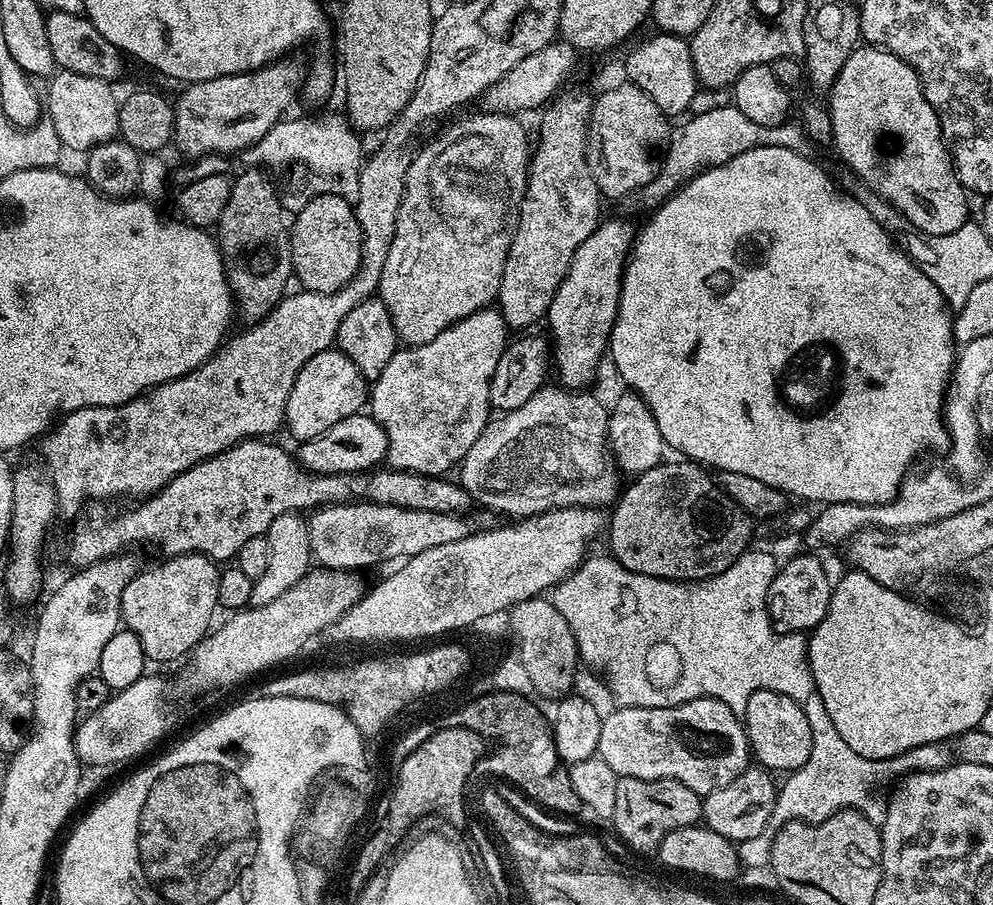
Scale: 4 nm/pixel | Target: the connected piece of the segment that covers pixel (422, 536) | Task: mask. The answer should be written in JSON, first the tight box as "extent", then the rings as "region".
{"extent":[307,502,474,570],"region":[[[367,502],[329,504],[315,509],[307,517],[312,559],[321,568],[345,570],[361,570],[360,568],[368,568],[371,564],[384,564],[387,560],[400,562],[409,556],[422,554],[422,550],[434,550],[434,546],[447,546],[449,542],[462,542],[462,538],[471,536],[474,531],[474,525],[469,516],[459,512],[436,513],[430,510],[382,506]]]}

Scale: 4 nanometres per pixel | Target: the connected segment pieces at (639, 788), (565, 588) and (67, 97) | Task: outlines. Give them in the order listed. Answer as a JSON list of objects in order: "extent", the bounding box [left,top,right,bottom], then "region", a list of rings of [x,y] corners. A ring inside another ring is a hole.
[{"extent":[610,776,702,852],"region":[[[621,776],[618,779],[618,802],[610,820],[616,823],[617,834],[630,847],[640,852],[648,852],[651,848],[653,851],[659,849],[666,834],[701,823],[702,796],[677,780],[643,780]]]},{"extent":[550,550,816,714],"region":[[[755,550],[743,552],[722,574],[699,582],[663,580],[646,574],[634,574],[630,570],[626,570],[617,560],[612,559],[611,555],[589,555],[580,567],[551,589],[550,599],[552,605],[558,610],[558,614],[562,614],[562,618],[566,618],[576,639],[576,644],[580,648],[581,661],[585,665],[588,663],[590,667],[597,668],[608,679],[608,688],[612,691],[613,698],[617,700],[615,702],[617,705],[625,708],[673,708],[679,704],[685,704],[687,700],[713,696],[726,702],[726,706],[730,706],[730,710],[742,714],[746,710],[746,702],[750,702],[750,694],[754,694],[758,690],[781,692],[784,696],[797,702],[803,702],[810,698],[816,691],[816,683],[808,661],[808,636],[803,632],[793,632],[791,635],[775,632],[768,617],[768,591],[770,582],[774,582],[777,571],[778,562],[770,554],[758,553]]]},{"extent":[44,69,120,152],"region":[[[64,69],[54,74],[48,86],[48,96],[46,92],[44,98],[44,108],[61,145],[65,149],[87,152],[102,141],[115,139],[120,129],[120,100],[112,90],[113,85],[106,80]]]}]

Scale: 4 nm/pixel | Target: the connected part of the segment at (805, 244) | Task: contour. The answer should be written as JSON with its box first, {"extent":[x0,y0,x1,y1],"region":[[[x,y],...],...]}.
{"extent":[608,146,954,505],"region":[[[758,146],[754,150],[746,150],[734,158],[730,158],[724,164],[714,164],[710,168],[705,168],[703,172],[697,172],[687,184],[681,184],[679,190],[672,195],[665,204],[661,204],[649,215],[649,220],[644,225],[639,225],[632,241],[632,250],[628,258],[628,265],[624,267],[624,277],[622,278],[622,290],[620,291],[620,301],[618,302],[618,314],[612,327],[612,334],[608,338],[608,352],[612,364],[616,367],[616,372],[629,384],[631,391],[640,396],[646,406],[650,406],[650,414],[654,414],[654,422],[658,422],[658,430],[662,430],[662,438],[669,449],[672,448],[681,457],[687,458],[701,466],[707,466],[717,473],[733,472],[734,474],[746,474],[749,478],[758,478],[758,482],[766,482],[766,486],[774,486],[782,490],[789,497],[800,502],[810,502],[817,500],[817,505],[841,504],[850,502],[851,504],[884,504],[887,500],[895,500],[900,484],[903,483],[906,473],[913,467],[916,455],[923,448],[947,449],[950,441],[948,430],[944,419],[944,409],[946,407],[946,393],[948,385],[952,379],[952,369],[954,367],[954,341],[952,339],[953,313],[947,304],[944,303],[942,294],[926,274],[922,274],[919,266],[908,257],[903,247],[884,229],[874,222],[874,218],[862,206],[862,202],[855,200],[848,195],[839,183],[836,184],[808,157],[804,152],[786,150],[782,146]]]}

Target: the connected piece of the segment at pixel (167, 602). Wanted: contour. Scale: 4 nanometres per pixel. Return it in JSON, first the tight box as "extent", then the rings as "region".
{"extent":[120,552,221,664],"region":[[[187,552],[181,556],[169,556],[161,559],[161,564],[153,568],[137,571],[136,576],[122,590],[120,618],[123,627],[133,632],[142,642],[142,650],[149,661],[157,660],[164,664],[167,660],[176,660],[179,656],[187,657],[199,640],[203,640],[213,627],[212,615],[218,612],[218,578],[221,569],[217,561],[201,552]]]}

